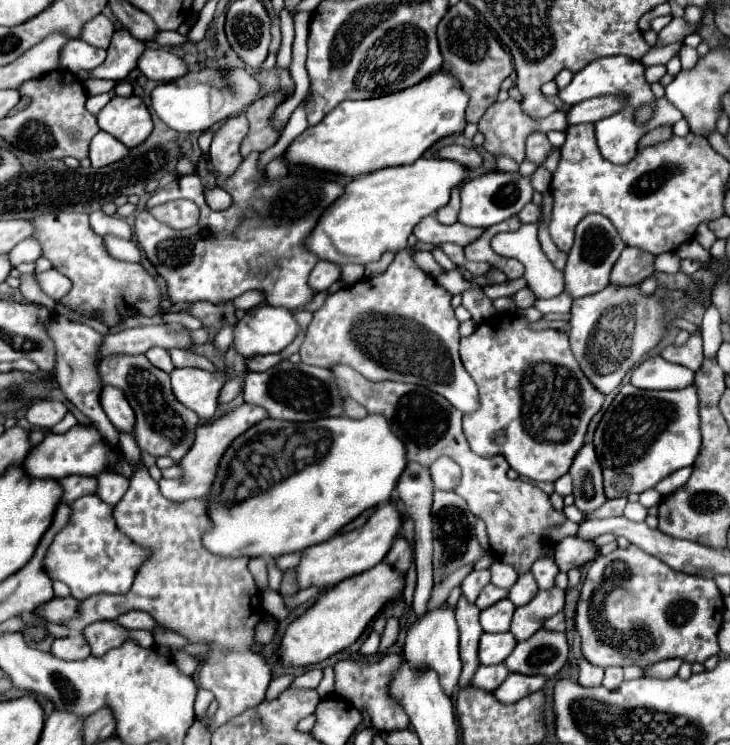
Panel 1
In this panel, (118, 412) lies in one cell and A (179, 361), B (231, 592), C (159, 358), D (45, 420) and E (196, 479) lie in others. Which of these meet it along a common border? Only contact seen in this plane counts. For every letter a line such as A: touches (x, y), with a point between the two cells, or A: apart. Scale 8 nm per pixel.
A: apart
B: touches (126, 434)
C: apart
D: apart
E: apart

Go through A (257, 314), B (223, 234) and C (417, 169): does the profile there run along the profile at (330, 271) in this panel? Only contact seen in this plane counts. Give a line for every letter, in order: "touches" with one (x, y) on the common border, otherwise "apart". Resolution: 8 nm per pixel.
A: apart
B: touches (308, 277)
C: touches (330, 262)

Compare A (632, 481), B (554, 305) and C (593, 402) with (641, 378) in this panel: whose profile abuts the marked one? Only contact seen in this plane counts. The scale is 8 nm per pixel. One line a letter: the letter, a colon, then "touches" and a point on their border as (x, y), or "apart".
A: touches (657, 390)
B: apart
C: apart

